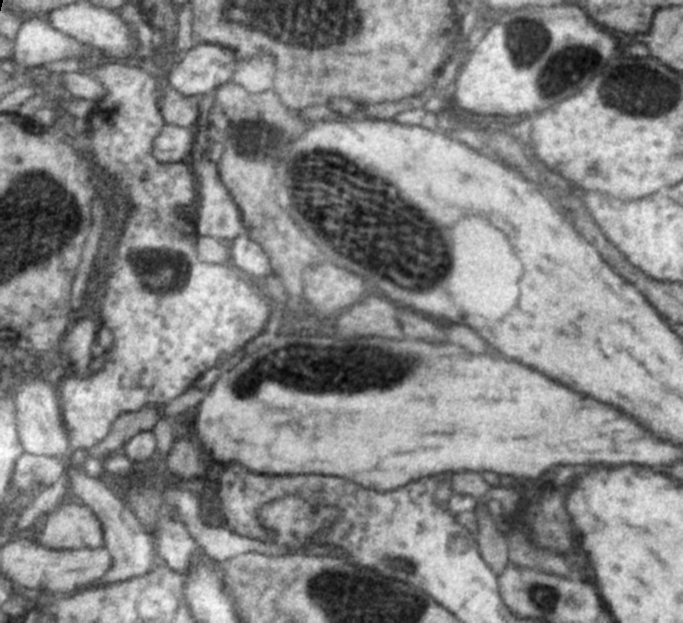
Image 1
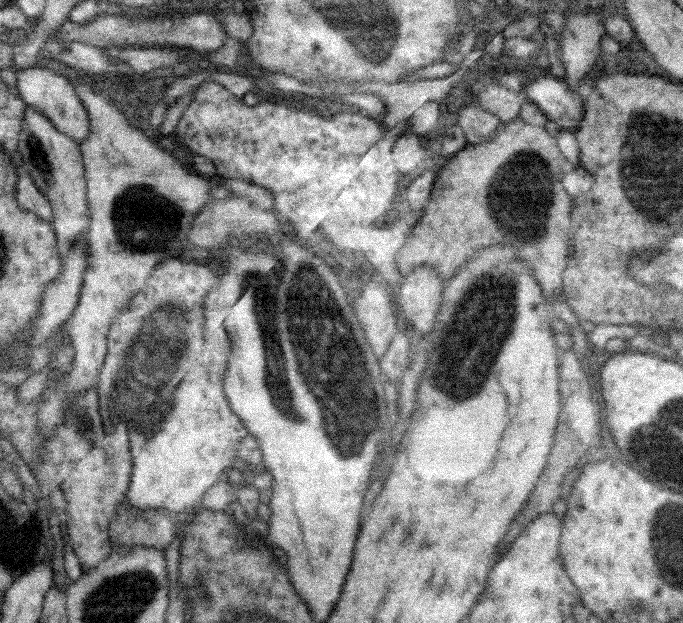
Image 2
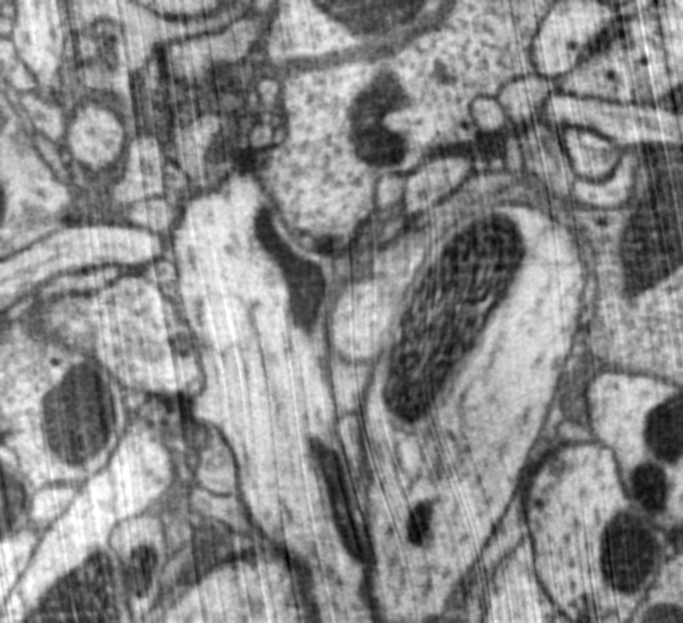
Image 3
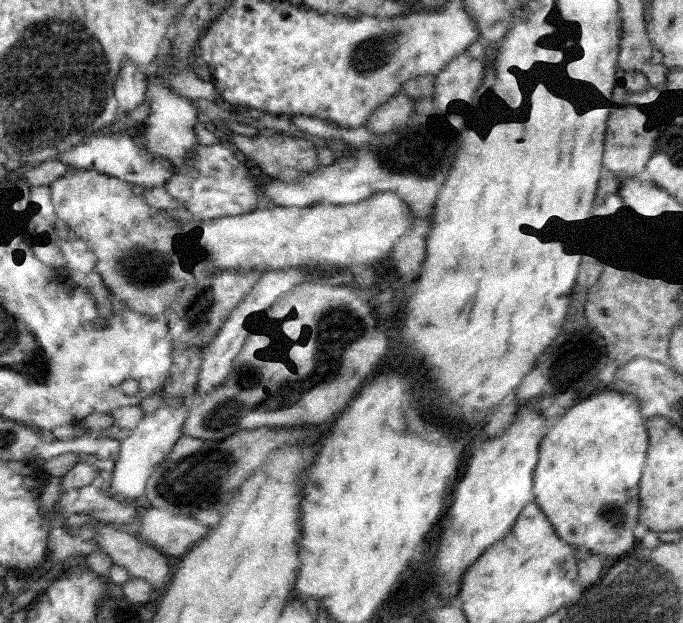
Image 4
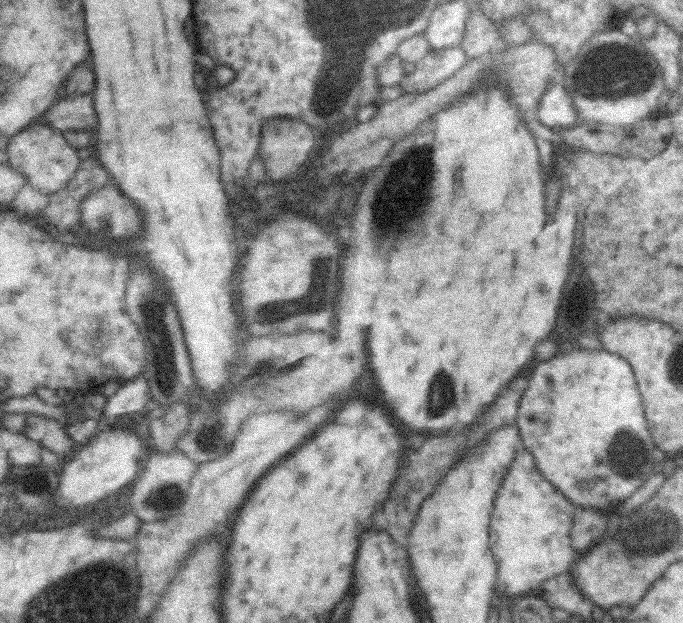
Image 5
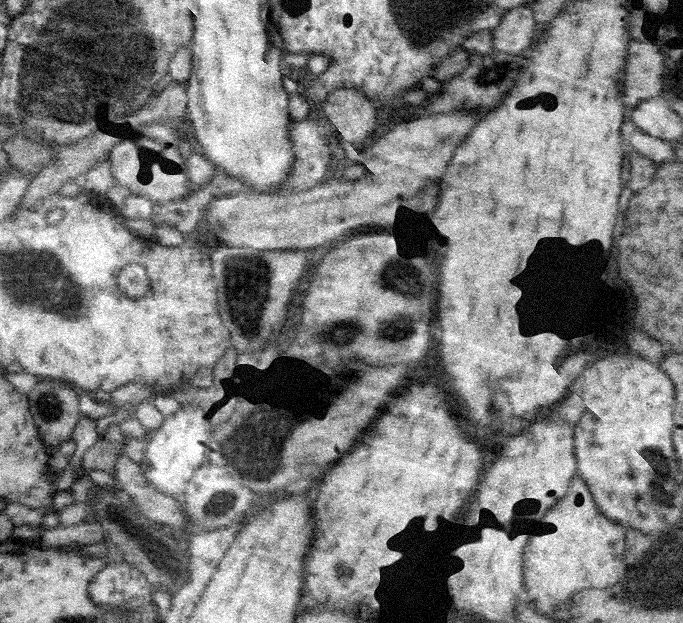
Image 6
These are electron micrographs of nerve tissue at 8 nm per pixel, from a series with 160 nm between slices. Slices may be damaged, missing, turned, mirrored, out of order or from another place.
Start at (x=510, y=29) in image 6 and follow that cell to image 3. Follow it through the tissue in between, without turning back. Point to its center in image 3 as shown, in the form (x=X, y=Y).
(x=577, y=19)

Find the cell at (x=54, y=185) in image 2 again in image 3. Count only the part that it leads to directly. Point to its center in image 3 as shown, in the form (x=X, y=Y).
(x=41, y=25)

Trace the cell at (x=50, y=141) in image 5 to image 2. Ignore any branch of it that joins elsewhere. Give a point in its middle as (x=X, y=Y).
(x=50, y=93)

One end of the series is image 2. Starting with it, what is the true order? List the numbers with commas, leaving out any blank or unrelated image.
2, 1, 3, 5, 6, 4

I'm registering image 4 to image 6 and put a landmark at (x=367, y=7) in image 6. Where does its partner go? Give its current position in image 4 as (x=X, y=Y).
(x=318, y=73)

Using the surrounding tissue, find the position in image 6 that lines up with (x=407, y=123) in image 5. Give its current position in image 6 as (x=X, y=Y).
(x=488, y=118)

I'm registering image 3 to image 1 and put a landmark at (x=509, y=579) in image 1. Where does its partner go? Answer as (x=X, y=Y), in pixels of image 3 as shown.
(x=138, y=543)

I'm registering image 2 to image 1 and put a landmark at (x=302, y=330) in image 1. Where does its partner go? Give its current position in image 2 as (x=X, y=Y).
(x=347, y=277)

